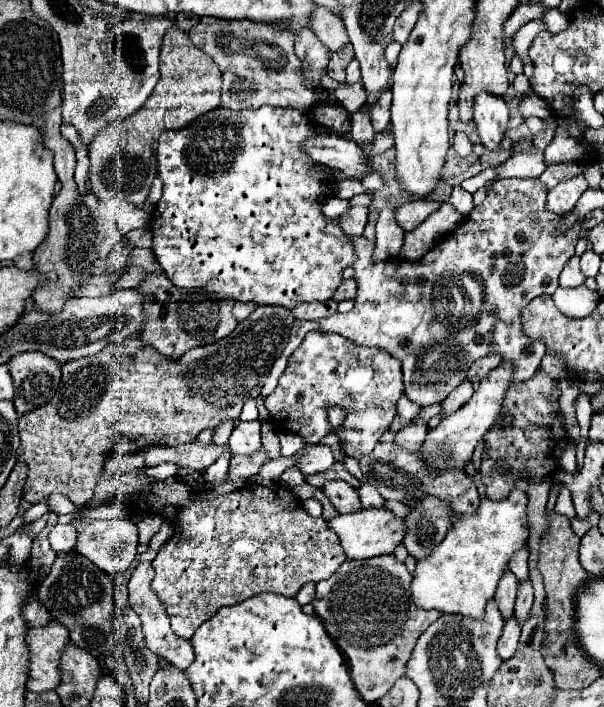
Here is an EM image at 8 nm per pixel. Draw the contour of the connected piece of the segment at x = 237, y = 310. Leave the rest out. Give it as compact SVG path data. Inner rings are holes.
M237 301L235 307L233 307L233 317L235 317L237 321L243 321L243 319L249 317L249 313L251 313L253 309L255 309L253 303L241 303L241 301Z

